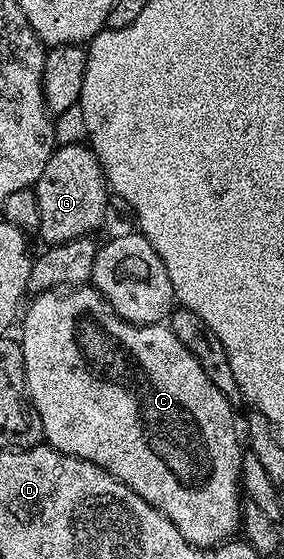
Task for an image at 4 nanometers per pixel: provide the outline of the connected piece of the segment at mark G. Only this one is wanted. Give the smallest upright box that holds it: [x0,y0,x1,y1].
[35,144,110,246]

